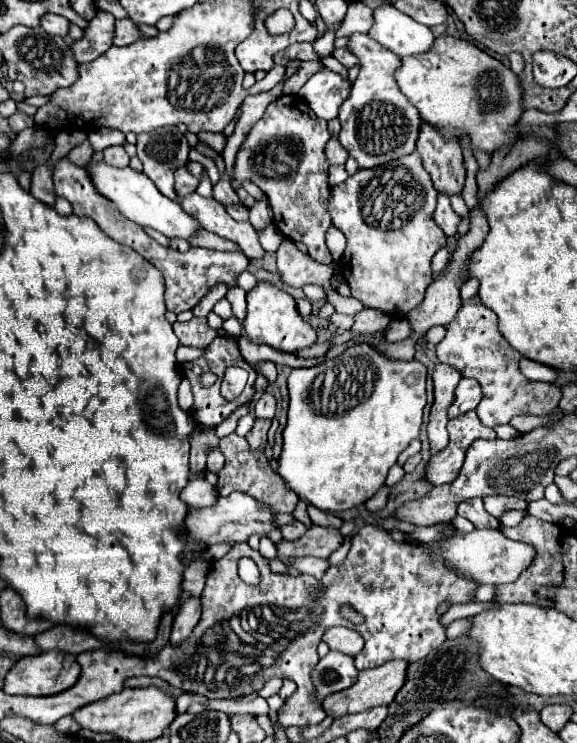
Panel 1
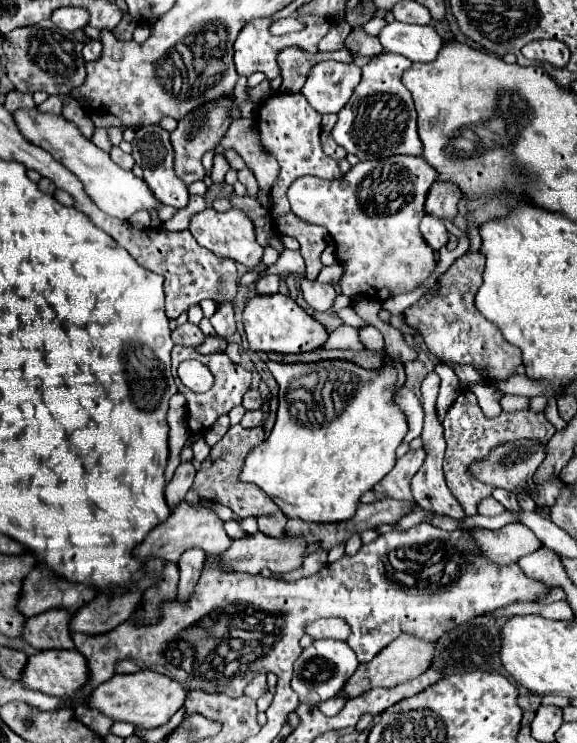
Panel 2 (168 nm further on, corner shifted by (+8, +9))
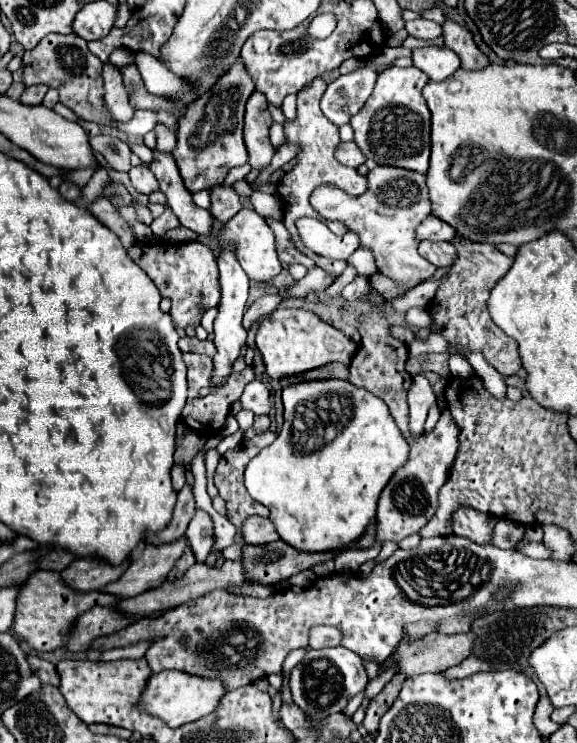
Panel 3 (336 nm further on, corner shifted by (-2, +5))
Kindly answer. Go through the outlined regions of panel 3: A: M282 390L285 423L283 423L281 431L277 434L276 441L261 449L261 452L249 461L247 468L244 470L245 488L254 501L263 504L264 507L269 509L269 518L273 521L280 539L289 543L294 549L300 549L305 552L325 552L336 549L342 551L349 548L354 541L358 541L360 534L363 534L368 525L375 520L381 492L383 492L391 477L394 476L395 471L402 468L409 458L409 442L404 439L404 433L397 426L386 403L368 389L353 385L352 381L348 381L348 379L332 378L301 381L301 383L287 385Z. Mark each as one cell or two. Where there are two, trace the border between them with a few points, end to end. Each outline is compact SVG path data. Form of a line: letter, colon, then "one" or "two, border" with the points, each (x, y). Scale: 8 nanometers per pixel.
A: one

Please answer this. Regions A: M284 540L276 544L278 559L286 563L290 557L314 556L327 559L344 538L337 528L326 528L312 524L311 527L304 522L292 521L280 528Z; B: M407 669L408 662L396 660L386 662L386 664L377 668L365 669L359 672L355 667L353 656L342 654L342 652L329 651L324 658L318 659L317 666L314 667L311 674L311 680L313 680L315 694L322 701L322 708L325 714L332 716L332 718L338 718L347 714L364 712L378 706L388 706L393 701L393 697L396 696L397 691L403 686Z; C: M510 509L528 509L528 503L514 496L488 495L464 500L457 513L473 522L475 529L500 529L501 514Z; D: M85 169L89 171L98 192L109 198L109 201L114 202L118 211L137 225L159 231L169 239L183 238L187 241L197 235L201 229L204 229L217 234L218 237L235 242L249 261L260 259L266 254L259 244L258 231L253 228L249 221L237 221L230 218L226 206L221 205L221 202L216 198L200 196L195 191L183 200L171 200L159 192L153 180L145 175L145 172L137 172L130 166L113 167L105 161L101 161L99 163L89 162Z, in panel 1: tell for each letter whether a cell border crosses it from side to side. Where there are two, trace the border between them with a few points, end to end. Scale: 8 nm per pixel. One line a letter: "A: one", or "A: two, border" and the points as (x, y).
A: two, border (309, 526), (296, 539), (284, 540)
B: two, border (359, 672), (356, 680), (349, 687), (330, 693), (321, 700)
C: two, border (482, 497), (483, 506), (499, 519)
D: two, border (180, 201), (180, 205), (184, 210), (202, 228)

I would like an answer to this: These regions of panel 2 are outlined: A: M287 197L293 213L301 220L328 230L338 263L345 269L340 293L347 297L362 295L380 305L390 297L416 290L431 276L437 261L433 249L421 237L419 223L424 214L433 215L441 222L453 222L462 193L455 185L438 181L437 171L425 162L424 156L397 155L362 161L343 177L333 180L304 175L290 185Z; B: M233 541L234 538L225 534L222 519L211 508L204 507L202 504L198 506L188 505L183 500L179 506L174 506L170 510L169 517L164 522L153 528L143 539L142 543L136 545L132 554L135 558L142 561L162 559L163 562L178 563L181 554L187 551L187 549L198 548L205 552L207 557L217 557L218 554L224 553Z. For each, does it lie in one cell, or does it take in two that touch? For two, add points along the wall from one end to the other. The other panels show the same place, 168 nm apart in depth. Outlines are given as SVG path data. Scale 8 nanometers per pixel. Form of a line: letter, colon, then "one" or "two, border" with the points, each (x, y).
A: two, border (437, 180), (428, 188), (423, 206), (424, 213)
B: one

